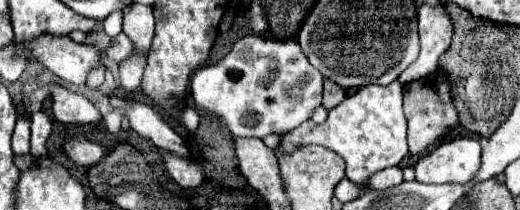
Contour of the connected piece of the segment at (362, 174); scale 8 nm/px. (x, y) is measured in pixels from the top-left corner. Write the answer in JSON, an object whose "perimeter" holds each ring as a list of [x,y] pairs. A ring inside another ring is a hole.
{"perimeter":[[[398,81],[382,87],[382,85],[366,85],[360,87],[356,95],[346,97],[338,107],[328,111],[328,119],[322,125],[314,121],[306,121],[294,131],[290,131],[280,147],[278,157],[286,151],[292,151],[302,145],[324,145],[346,161],[346,177],[354,183],[364,183],[372,173],[398,165],[408,155],[408,141],[406,141],[406,117],[402,111],[402,85]]]}

